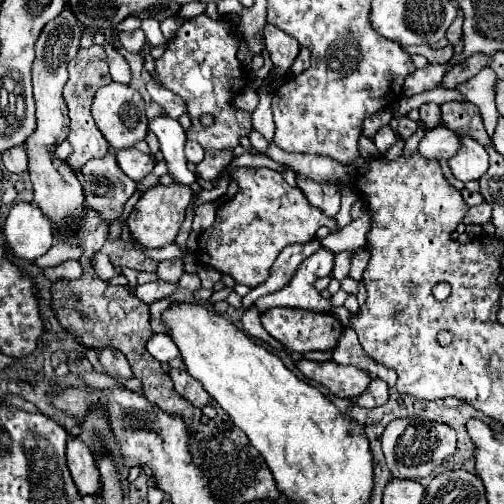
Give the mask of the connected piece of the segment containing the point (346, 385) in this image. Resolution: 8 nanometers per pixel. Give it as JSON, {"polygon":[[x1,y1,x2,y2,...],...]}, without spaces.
{"polygon":[[306,359,298,361,296,365,306,379,328,387,336,397,344,397,344,399,354,399,362,395,372,381,372,377,366,371,354,365,338,365,334,361,316,363]]}

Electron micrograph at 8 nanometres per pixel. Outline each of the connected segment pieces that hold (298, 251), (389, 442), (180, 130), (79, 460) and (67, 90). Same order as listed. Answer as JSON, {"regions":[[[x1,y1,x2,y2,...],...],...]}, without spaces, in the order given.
{"regions":[[[318,241,296,243,296,245,286,247,286,251,282,251,282,255,278,255,278,259,274,261,274,267,270,269,270,277,268,277,260,287,254,287,254,289,242,299,244,309,252,307,258,297,282,289,282,287,294,277,298,265,300,265,306,257,310,257,312,253,316,253,318,249,320,249,320,243,318,243]],[[402,417,394,419,386,427,382,435,382,449,392,477,418,481,422,477,428,477,434,471,434,467,438,467,446,457,450,457,456,451,456,433,446,423,426,421,418,417]],[[166,115,152,119,148,127,160,141,160,151,164,153,168,173,178,183,194,183,196,175,192,171,188,171,186,157,182,155,182,147,186,141,186,129,178,121,174,121]],[[70,437,66,457,68,457,68,469,80,495,100,495,102,483,92,451,82,441]],[[92,45,88,49,78,49,78,55,68,63,68,73,70,73,70,79,64,87,64,99,66,99,68,109,70,109,70,135,68,135,68,141,74,147,68,161,70,161,70,167,74,167,74,171,78,171,78,169,82,169,82,163,86,163,88,159,108,153,108,143,106,143,106,139,102,139,102,133,98,131,98,127,96,127,96,123,90,115,90,105,92,105,94,93,100,87,108,85,112,81,112,77,108,73,106,53,100,45]]]}

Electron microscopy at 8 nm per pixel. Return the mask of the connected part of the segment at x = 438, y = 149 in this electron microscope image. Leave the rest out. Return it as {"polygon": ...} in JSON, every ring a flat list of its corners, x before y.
{"polygon":[[440,125,436,129,426,131,426,135,422,137,422,141,418,145,418,151,422,155,434,157,434,159,450,159,458,153,458,149,462,145,462,137,464,137,462,133]]}

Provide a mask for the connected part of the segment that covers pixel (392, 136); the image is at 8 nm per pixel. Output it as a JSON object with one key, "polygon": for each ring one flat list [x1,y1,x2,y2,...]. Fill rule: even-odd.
{"polygon":[[386,125,386,127,382,127,378,133,376,133,376,137,374,137,374,145,378,147,378,151,380,153,386,153,388,151,388,147,392,147,394,143,396,143,396,133,392,131,392,127,390,125]]}

